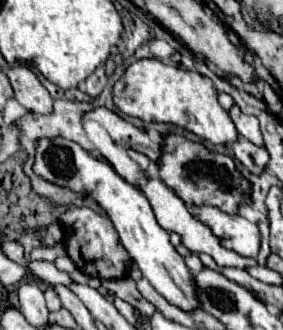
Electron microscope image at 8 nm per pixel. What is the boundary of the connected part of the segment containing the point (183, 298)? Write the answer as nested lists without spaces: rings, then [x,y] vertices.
[[[53,137],[53,139],[37,139],[37,151],[35,151],[35,163],[33,173],[57,187],[67,187],[75,193],[89,195],[113,221],[119,241],[125,247],[125,251],[131,255],[131,259],[137,263],[139,271],[145,279],[173,305],[179,305],[181,309],[193,309],[197,307],[195,299],[195,287],[191,279],[191,271],[187,269],[181,255],[177,255],[175,247],[169,243],[169,233],[161,229],[155,221],[151,203],[143,195],[139,187],[123,179],[111,163],[105,159],[93,157],[89,151],[85,151],[75,141],[69,141],[65,137]]]

